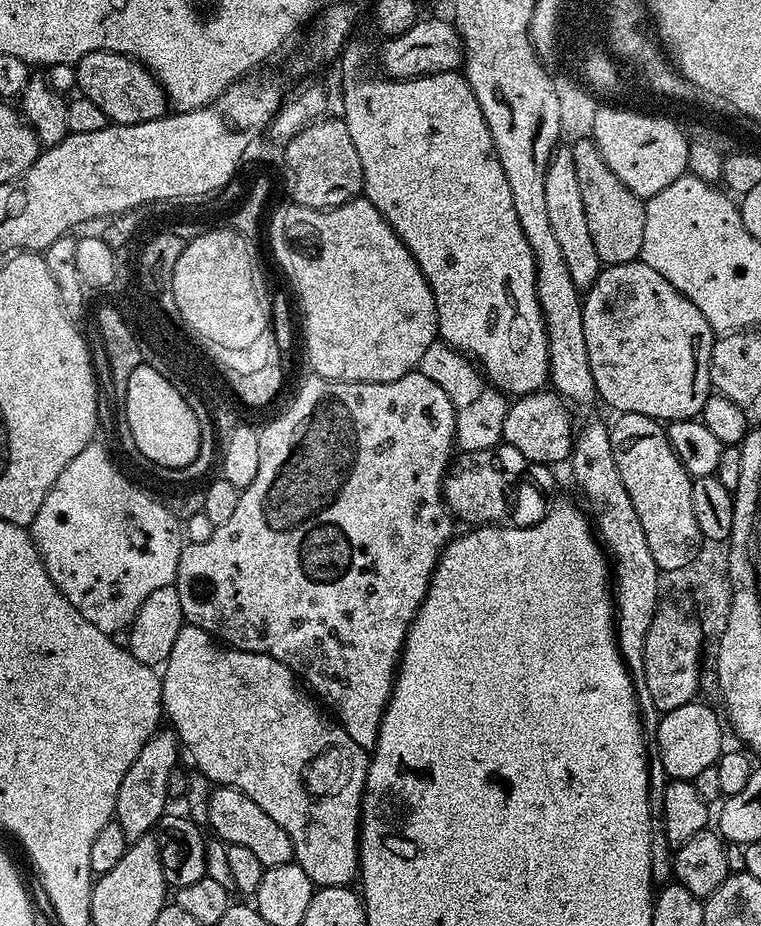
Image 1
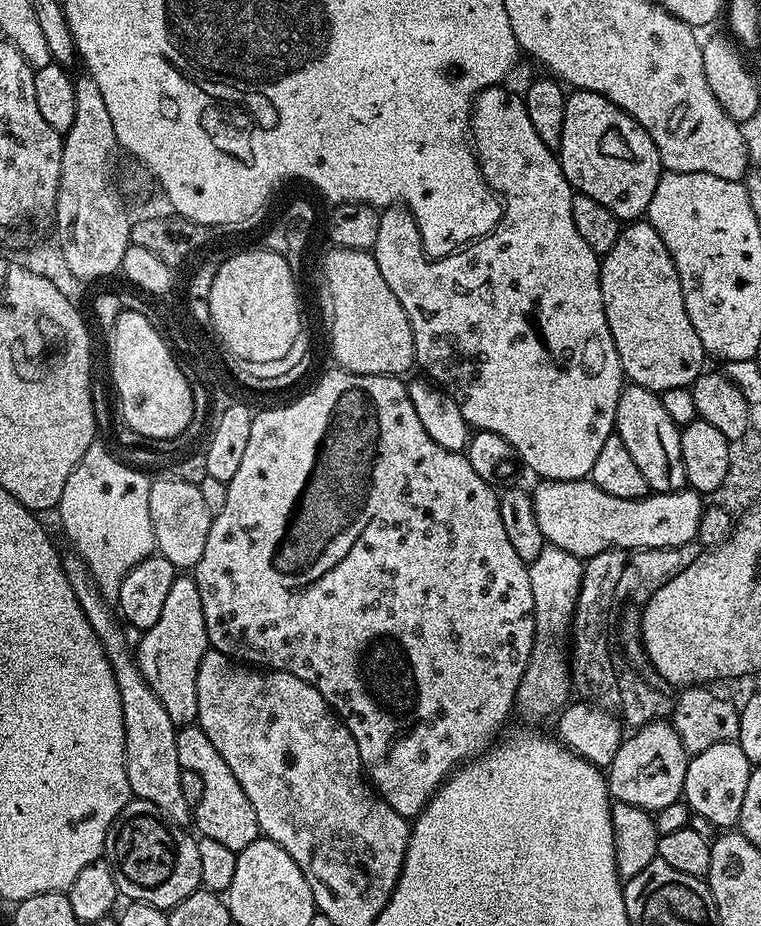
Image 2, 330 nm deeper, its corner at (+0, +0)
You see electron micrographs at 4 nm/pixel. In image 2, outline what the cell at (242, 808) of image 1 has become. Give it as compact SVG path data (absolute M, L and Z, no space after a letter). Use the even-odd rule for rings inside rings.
M184 726L176 733L178 746L178 762L181 768L194 770L202 778L206 787L202 789L202 802L194 805L194 828L200 836L214 838L214 842L222 846L230 846L236 853L242 851L250 842L261 839L258 826L258 814L254 814L254 806L250 806L250 798L246 798L246 790L234 778L234 770L226 766L222 754L214 747L214 742L206 738L206 734L198 726Z

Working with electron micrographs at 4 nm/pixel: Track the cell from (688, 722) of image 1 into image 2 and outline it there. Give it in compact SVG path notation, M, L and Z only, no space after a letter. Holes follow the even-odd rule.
M663 719L643 725L628 735L623 737L614 762L606 769L608 795L615 802L626 802L655 814L662 806L670 806L670 802L683 797L690 753L673 725Z

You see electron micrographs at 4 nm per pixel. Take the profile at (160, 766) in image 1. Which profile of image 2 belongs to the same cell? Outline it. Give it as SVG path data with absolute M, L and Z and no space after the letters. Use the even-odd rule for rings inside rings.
M177 575L174 586L170 586L166 593L166 603L162 605L162 614L158 617L158 622L154 622L154 626L146 629L141 636L144 637L140 640L140 648L138 644L134 655L142 670L142 678L146 678L150 690L158 694L158 702L162 702L166 714L170 714L170 722L178 726L195 725L198 714L198 666L204 655L210 651L210 645L206 634L206 618L202 614L202 598L191 575Z

